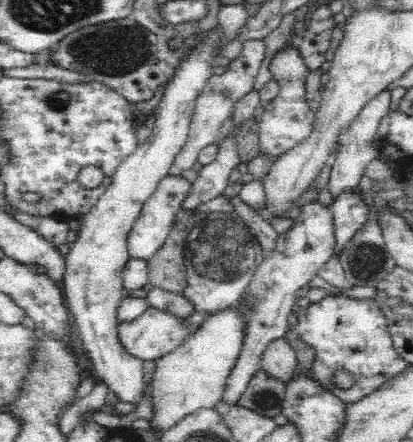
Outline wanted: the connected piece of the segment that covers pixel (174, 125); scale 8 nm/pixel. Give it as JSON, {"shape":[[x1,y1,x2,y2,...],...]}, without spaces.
{"shape":[[216,25,211,29,203,31,195,38,193,45,184,52,184,56,180,54,181,60,178,68,174,70,172,76,166,81,161,100,155,108,155,125,147,140,140,143,134,152,131,152,114,171,108,188,103,192,102,196,92,208,86,212,81,222,77,239,70,244,69,252,65,254,66,270,64,274,64,298,65,303,74,317,74,326,77,334,80,334,80,340,85,347,88,358,94,364,96,374,101,378,106,387,109,389,110,399,113,402,122,404,130,404,135,407,142,402,145,396,144,389,144,363,135,356,130,356,126,349,119,342,117,335,117,310,120,301,126,295,126,290,123,287,123,270,129,259,127,249,127,238,137,216,140,216,142,207,146,201,156,192,160,180,167,175,168,169,172,166,174,159,180,149,185,145,190,130,190,120,192,120,192,112,196,100,206,86,208,78,214,74,215,64,218,60,224,57,223,47,220,45,220,40,224,36,224,31,220,25]]}

